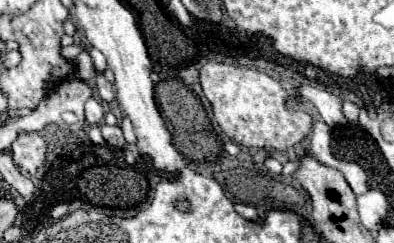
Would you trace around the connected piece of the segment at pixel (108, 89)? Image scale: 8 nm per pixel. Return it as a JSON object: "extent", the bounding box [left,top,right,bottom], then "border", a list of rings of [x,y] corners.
{"extent":[96,73,114,103],"border":[[[98,73],[96,76],[96,89],[104,101],[109,103],[113,100],[114,93],[112,84],[106,81],[102,73]]]}

